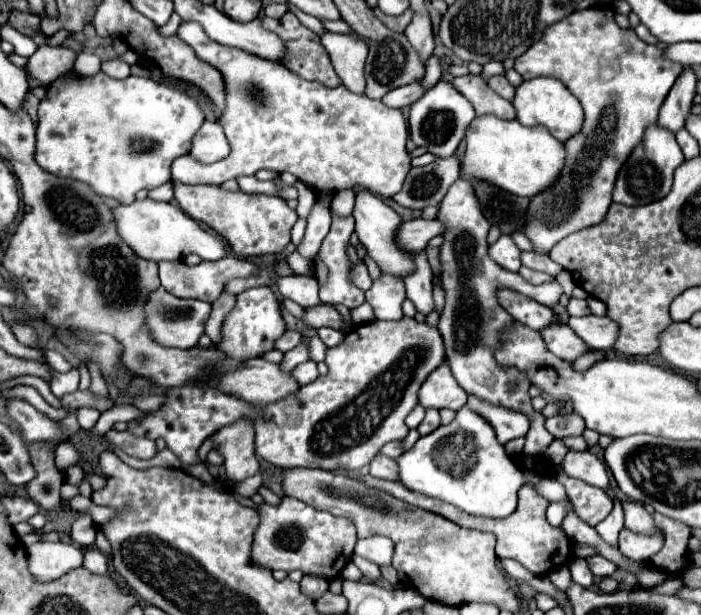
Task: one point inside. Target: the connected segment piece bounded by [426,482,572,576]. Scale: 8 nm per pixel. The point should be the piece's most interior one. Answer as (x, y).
(525, 536)

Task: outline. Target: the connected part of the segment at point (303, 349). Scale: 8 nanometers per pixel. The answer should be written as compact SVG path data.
M304 336L304 338L302 338L302 344L298 344L296 348L292 348L292 350L288 350L288 352L284 354L282 368L290 368L290 372L292 372L294 366L298 366L298 364L302 364L302 362L306 362L306 360L310 360L310 350L308 350L308 340L306 340L306 336Z

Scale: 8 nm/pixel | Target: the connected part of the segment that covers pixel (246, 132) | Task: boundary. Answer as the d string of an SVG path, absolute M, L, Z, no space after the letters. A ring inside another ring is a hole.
M182 22L176 32L186 44L194 48L198 58L216 66L226 80L226 110L220 116L220 124L230 144L230 154L214 164L198 164L190 156L180 156L172 164L172 182L182 184L222 184L230 178L252 176L254 172L268 168L274 172L290 172L318 194L334 194L338 190L364 186L366 190L392 198L400 192L404 178L410 170L410 154L406 150L408 124L402 110L388 108L380 100L370 100L364 94L354 94L344 86L326 88L318 82L308 82L270 60L250 56L238 48L226 48L206 36L198 22Z

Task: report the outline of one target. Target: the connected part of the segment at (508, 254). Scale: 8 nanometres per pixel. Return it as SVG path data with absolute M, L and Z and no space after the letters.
M502 234L492 246L490 246L490 258L500 264L506 270L518 272L518 268L522 266L520 262L520 248L514 244L512 236Z

